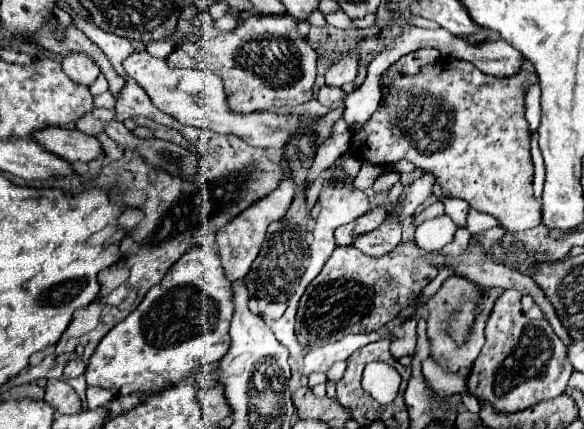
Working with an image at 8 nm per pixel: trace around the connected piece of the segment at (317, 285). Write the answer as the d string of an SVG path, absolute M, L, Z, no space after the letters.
M414 240L402 242L386 258L366 258L354 246L338 246L300 300L294 324L298 342L306 348L320 348L346 334L380 330L414 294L436 278L438 270L422 258L424 254L424 250L414 246Z

